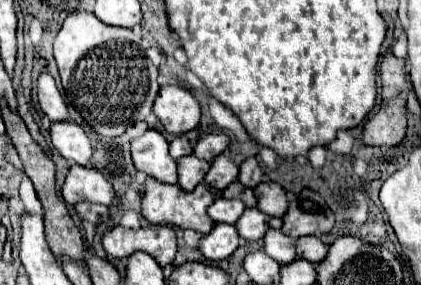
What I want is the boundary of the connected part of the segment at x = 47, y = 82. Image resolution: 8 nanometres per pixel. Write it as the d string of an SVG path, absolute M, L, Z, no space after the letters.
M41 73L37 79L37 99L41 111L51 119L51 121L67 121L67 105L55 85L55 79L49 73Z

